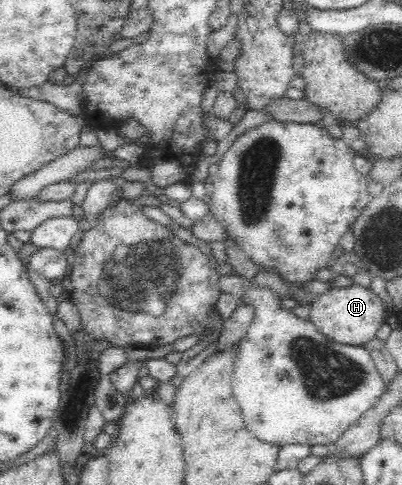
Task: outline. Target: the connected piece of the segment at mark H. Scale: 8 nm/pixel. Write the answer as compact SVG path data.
M354 283L342 288L334 286L327 292L317 295L316 299L310 303L308 319L325 337L337 343L363 346L371 339L375 339L375 333L386 321L383 304L381 298L371 288Z

